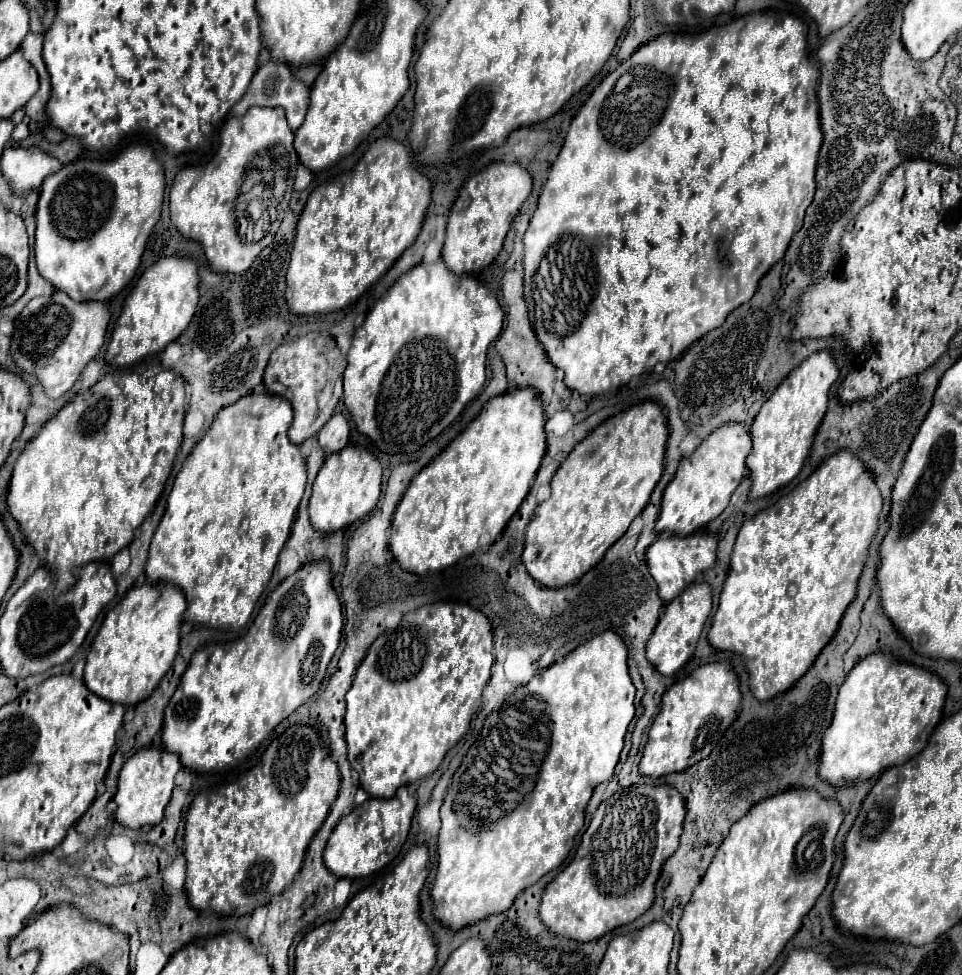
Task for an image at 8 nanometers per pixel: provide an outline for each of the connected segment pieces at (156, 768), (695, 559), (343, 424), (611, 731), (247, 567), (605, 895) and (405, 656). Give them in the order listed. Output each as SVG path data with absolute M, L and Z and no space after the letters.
M142 749L134 753L122 767L118 777L118 791L114 795L116 821L122 827L142 829L146 825L158 825L164 819L164 809L174 789L174 777L182 769L178 755L164 749Z
M688 535L688 537L662 537L654 541L646 551L646 563L650 569L650 575L656 581L658 595L664 603L670 603L676 599L684 587L688 587L700 573L710 569L716 563L716 537L714 535Z
M334 413L334 419L330 419L330 423L326 423L326 427L322 427L322 431L318 433L318 443L330 455L348 445L348 435L350 435L348 421L344 419L342 413Z
M604 631L578 645L562 661L514 691L514 699L490 713L476 743L468 749L452 777L440 809L442 829L438 835L438 873L430 891L436 919L458 931L490 915L512 907L518 893L542 875L562 865L574 837L584 825L584 809L598 783L612 777L624 735L636 713L636 689L628 675L628 651L614 631Z
M246 395L246 399L240 399L240 403L234 403L230 407L224 407L214 423L210 425L210 429L206 431L206 435L196 443L196 447L192 449L192 453L188 455L188 459L184 461L184 467L180 469L180 473L176 475L176 481L174 481L174 487L170 491L170 497L168 497L168 505L166 505L166 513L154 533L154 539L152 539L152 545L150 545L150 557L148 557L148 563L146 563L146 581L152 583L152 585L158 585L158 583L170 583L174 587L178 587L184 595L186 595L186 601L188 601L188 607L182 615L182 621L184 623L192 623L192 625L202 625L202 627L212 627L212 629L242 629L248 621L250 621L250 615L256 607L256 601L260 599L262 591L266 589L270 577L272 577L272 571L278 563L278 553L280 549L284 547L288 535L290 535L290 529L292 529L292 523L294 523L294 515L296 515L296 509L298 509L298 503L304 495L304 485L306 485L306 463L302 459L302 453L300 453L300 447L294 445L290 439L288 439L288 427L292 423L292 405L288 399L284 397L276 397L276 395Z
M632 785L602 801L572 859L544 889L540 921L550 933L574 941L594 941L614 927L632 923L654 903L654 885L666 859L678 849L684 823L684 799L670 785Z
M430 603L424 605L412 613L406 613L400 621L400 625L396 629L388 629L386 633L382 633L372 647L368 649L364 661L358 667L358 679L354 679L350 691L346 693L346 703L348 703L348 711L346 711L346 743L348 743L348 761L352 765L352 769L358 773L360 777L360 787L370 795L370 797L380 797L380 799L390 799L390 795L394 795L394 791L398 791L402 785L414 783L422 777L432 775L442 759L446 757L446 753L458 743L458 739L468 731L472 715L478 711L480 707L480 695L482 689L486 687L488 679L490 679L490 667L494 663L494 639L492 639L492 627L490 621L484 613L476 611L470 605L462 605L462 603Z

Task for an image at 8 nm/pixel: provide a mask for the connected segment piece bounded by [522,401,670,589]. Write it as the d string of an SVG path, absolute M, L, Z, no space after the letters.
M654 401L634 405L632 409L606 419L586 439L582 439L574 451L564 459L552 479L552 495L542 501L530 525L526 527L526 541L522 563L526 565L532 579L550 589L560 589L576 583L588 573L598 561L604 559L606 551L616 543L634 521L636 515L648 505L650 495L664 471L664 447L668 441L668 425L662 407Z

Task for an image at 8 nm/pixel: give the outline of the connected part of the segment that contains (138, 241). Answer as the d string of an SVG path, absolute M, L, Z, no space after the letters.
M130 145L110 161L80 159L50 175L40 191L36 209L36 265L44 279L66 291L74 301L108 301L134 277L146 241L160 219L164 199L164 169L146 145Z

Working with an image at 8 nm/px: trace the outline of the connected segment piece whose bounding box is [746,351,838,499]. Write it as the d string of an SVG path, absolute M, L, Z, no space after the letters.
M828 351L810 355L802 365L798 365L772 393L772 397L762 405L760 413L752 423L752 451L746 459L750 471L752 487L750 499L766 497L772 491L784 487L800 473L804 459L810 453L814 433L826 413L828 391L838 379L838 369Z

